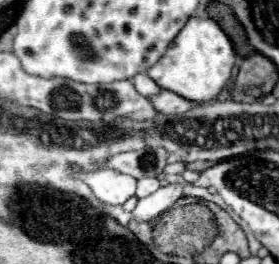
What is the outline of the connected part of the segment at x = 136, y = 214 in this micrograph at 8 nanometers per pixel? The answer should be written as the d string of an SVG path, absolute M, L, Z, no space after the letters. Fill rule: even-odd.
M167 184L157 192L139 200L137 208L133 210L133 218L139 222L149 222L169 210L179 198L183 196L183 184Z

